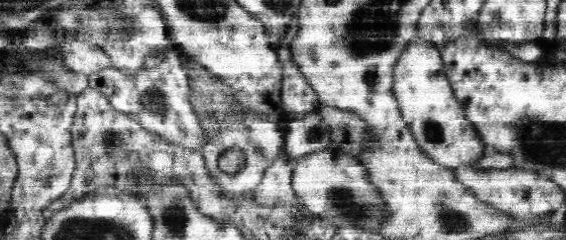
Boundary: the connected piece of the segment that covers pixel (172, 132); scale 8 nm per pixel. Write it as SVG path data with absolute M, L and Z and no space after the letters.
M177 49L171 50L164 60L151 62L146 70L129 78L112 65L88 75L88 85L101 90L114 104L115 109L130 113L151 133L156 133L166 142L189 149L205 149L210 144L209 129L203 127L201 116L195 113L192 101L190 77L181 65Z

